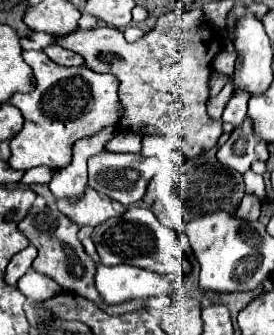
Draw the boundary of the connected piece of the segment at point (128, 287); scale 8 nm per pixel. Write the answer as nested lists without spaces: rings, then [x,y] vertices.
[[[98,265],[94,283],[106,305],[120,305],[134,299],[148,299],[168,291],[168,285],[164,283],[162,275],[130,265],[116,265],[116,267]]]

